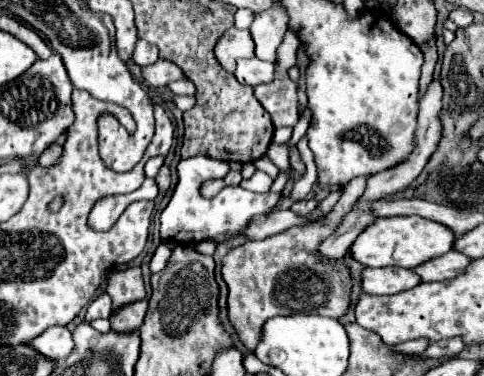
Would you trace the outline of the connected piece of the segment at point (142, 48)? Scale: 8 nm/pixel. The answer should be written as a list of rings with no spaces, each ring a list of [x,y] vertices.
[[[137,40],[135,52],[133,52],[133,58],[131,58],[137,66],[153,64],[157,58],[159,58],[159,50],[153,44],[149,44],[147,40]]]

